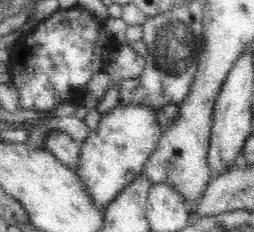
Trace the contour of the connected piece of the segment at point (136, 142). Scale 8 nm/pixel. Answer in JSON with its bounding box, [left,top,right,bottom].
[75,102,163,211]

